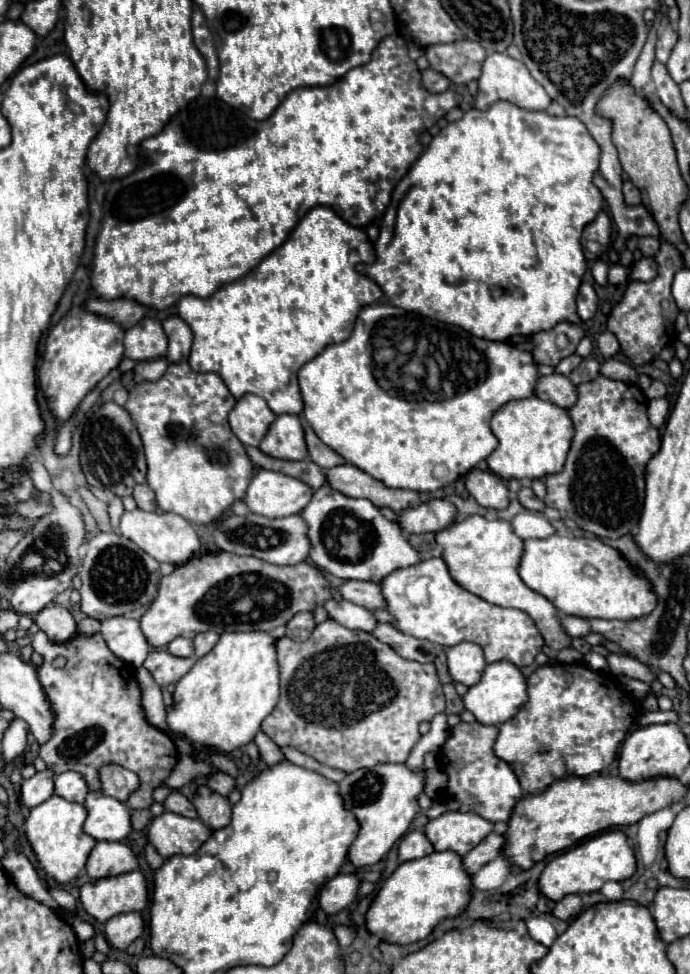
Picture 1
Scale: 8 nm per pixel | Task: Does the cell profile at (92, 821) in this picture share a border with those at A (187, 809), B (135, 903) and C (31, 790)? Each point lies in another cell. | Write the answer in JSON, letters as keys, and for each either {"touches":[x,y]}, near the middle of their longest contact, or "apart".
{"A":"apart","B":"apart","C":"apart"}

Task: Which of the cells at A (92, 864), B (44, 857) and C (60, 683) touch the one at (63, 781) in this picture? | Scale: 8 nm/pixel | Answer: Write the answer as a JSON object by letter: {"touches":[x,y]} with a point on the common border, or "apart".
{"A":"apart","B":{"touches":[68,801]},"C":{"touches":[78,773]}}

